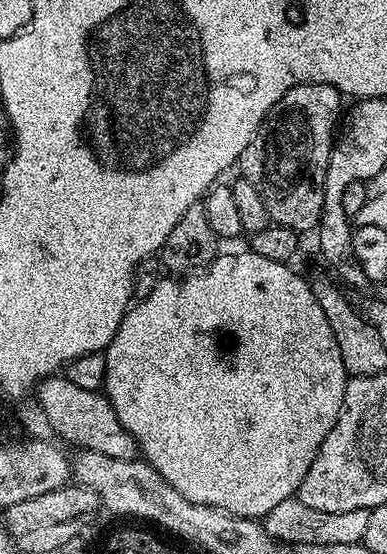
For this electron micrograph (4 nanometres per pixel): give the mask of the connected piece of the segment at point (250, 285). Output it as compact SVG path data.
M245 251L245 253L221 252L207 269L197 271L191 275L181 276L179 279L162 279L158 283L158 287L154 287L154 291L150 291L150 295L137 300L129 308L128 312L125 313L122 323L114 335L114 339L108 344L108 348L104 353L104 358L106 359L106 379L104 380L103 392L106 394L108 402L114 407L114 411L122 423L122 427L136 440L139 456L147 464L152 465L160 473L162 479L166 479L166 483L170 483L170 487L174 487L174 491L178 491L178 495L190 499L190 503L209 505L215 509L225 509L236 517L263 519L267 513L274 511L274 507L278 507L278 503L282 503L286 499L299 494L302 479L306 479L306 471L310 471L310 463L314 459L314 455L318 455L318 447L322 447L322 439L326 439L326 435L330 435L330 427L334 427L334 419L338 419L338 411L342 407L342 395L344 394L344 386L346 384L342 355L334 343L334 331L330 331L330 323L326 319L325 313L322 312L322 307L318 307L318 299L314 299L314 291L311 284L307 280L303 281L291 269L292 267L288 263L274 263L274 259L262 259L262 255L251 251Z

